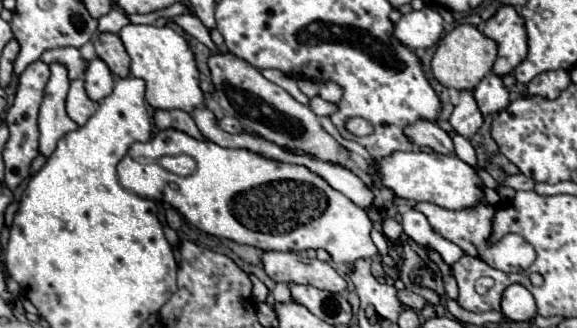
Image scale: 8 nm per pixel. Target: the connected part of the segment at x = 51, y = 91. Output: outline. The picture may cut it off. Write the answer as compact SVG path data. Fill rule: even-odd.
M51 64L51 78L45 86L45 96L39 106L39 154L49 156L59 138L79 126L65 112L65 96L69 90L67 70L61 64Z

